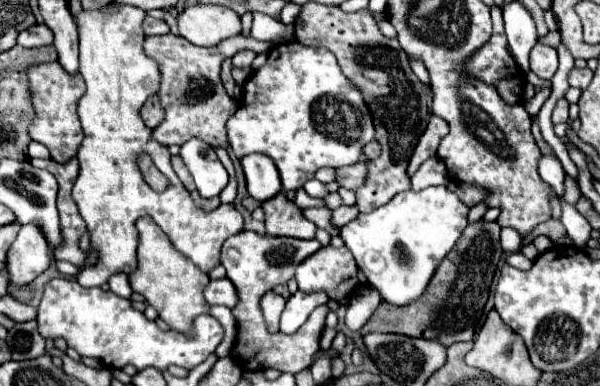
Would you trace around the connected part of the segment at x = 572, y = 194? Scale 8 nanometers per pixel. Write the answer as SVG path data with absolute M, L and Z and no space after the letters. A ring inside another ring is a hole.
M566 176L566 182L564 182L564 184L566 184L566 196L564 196L564 200L574 206L574 204L578 202L578 198L582 196L580 190L578 190L578 184L576 184L570 176Z

